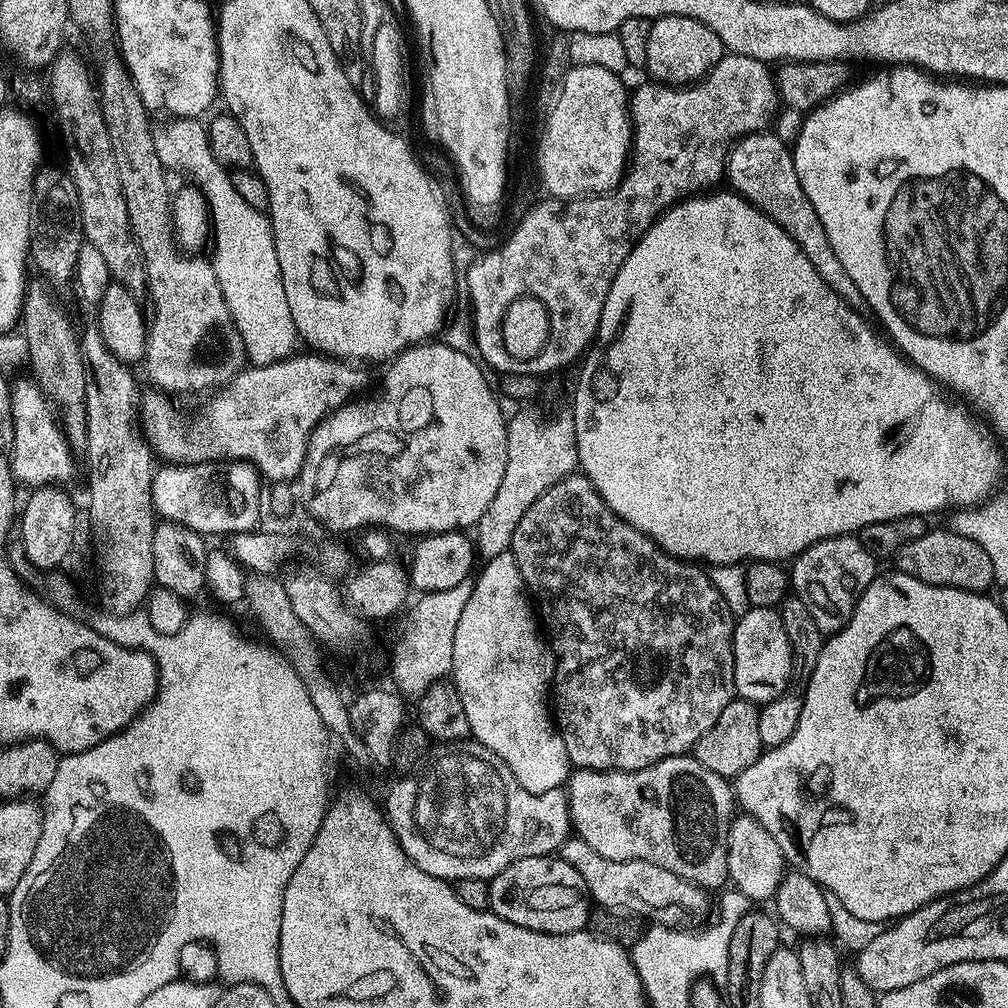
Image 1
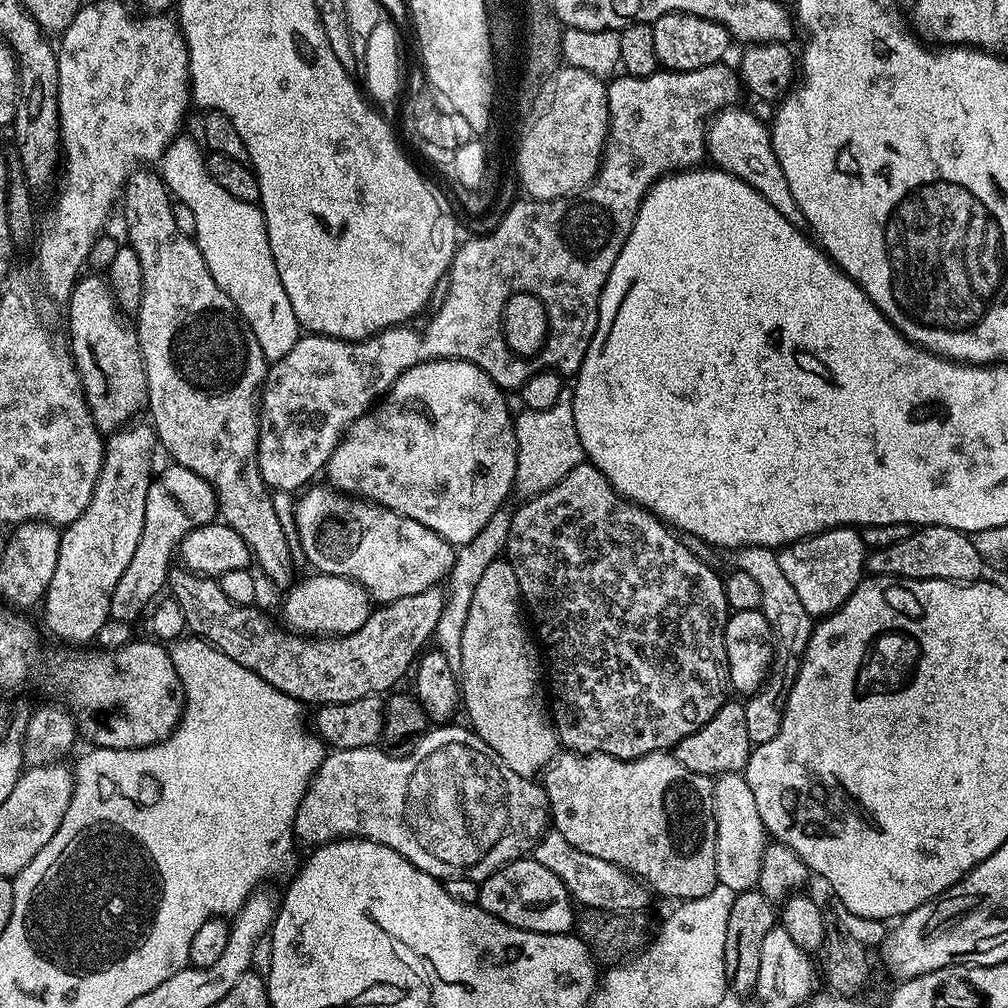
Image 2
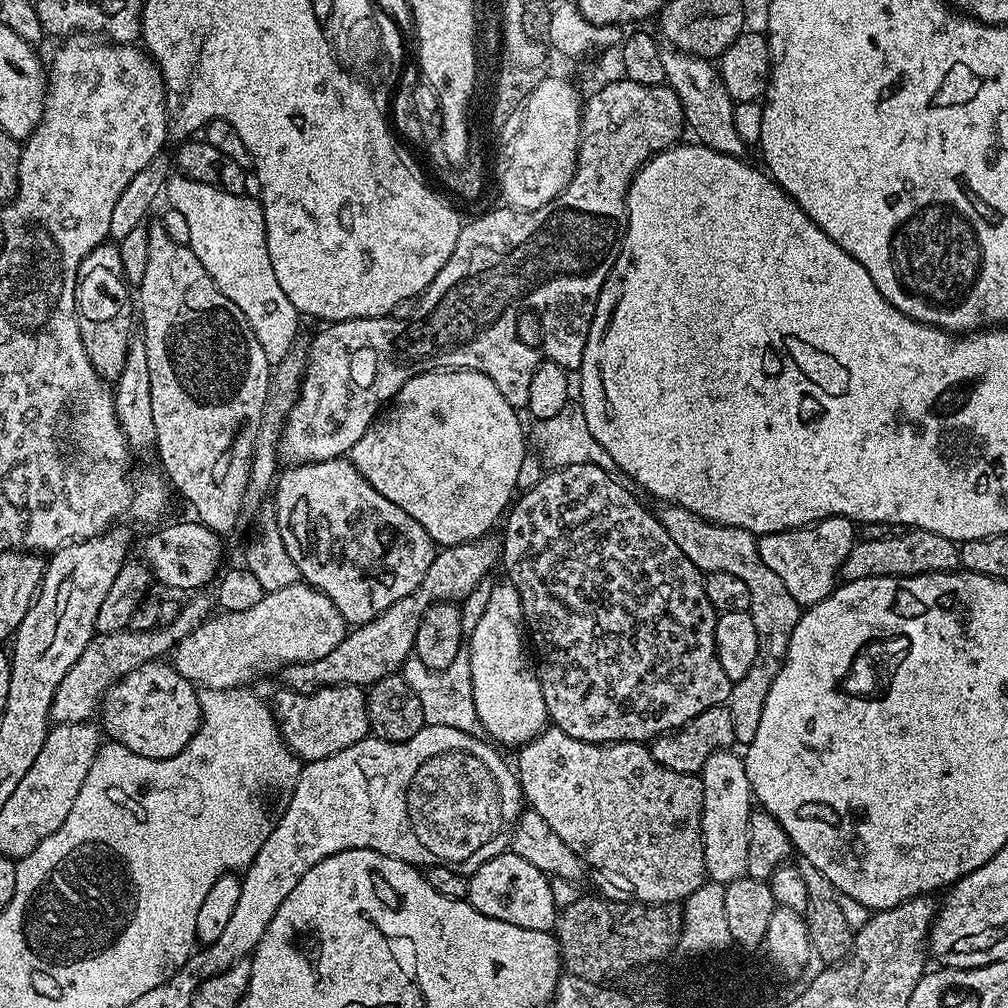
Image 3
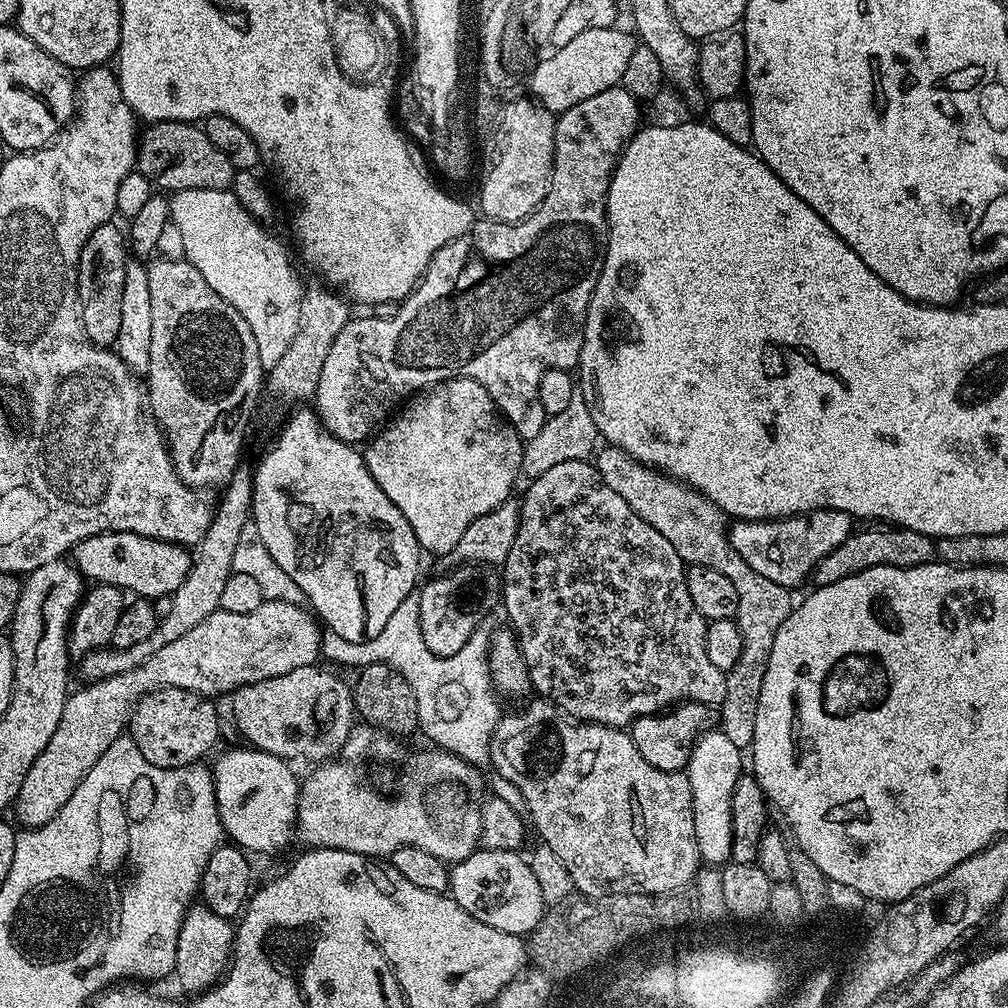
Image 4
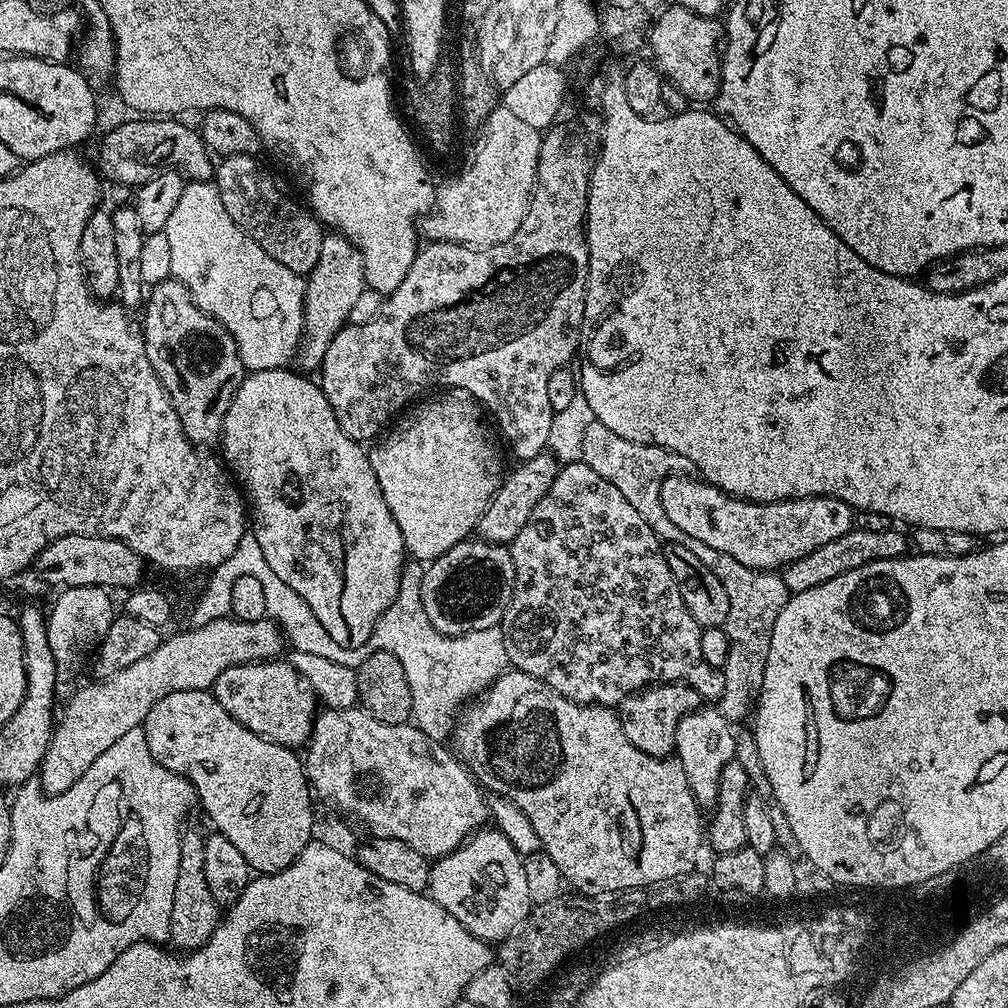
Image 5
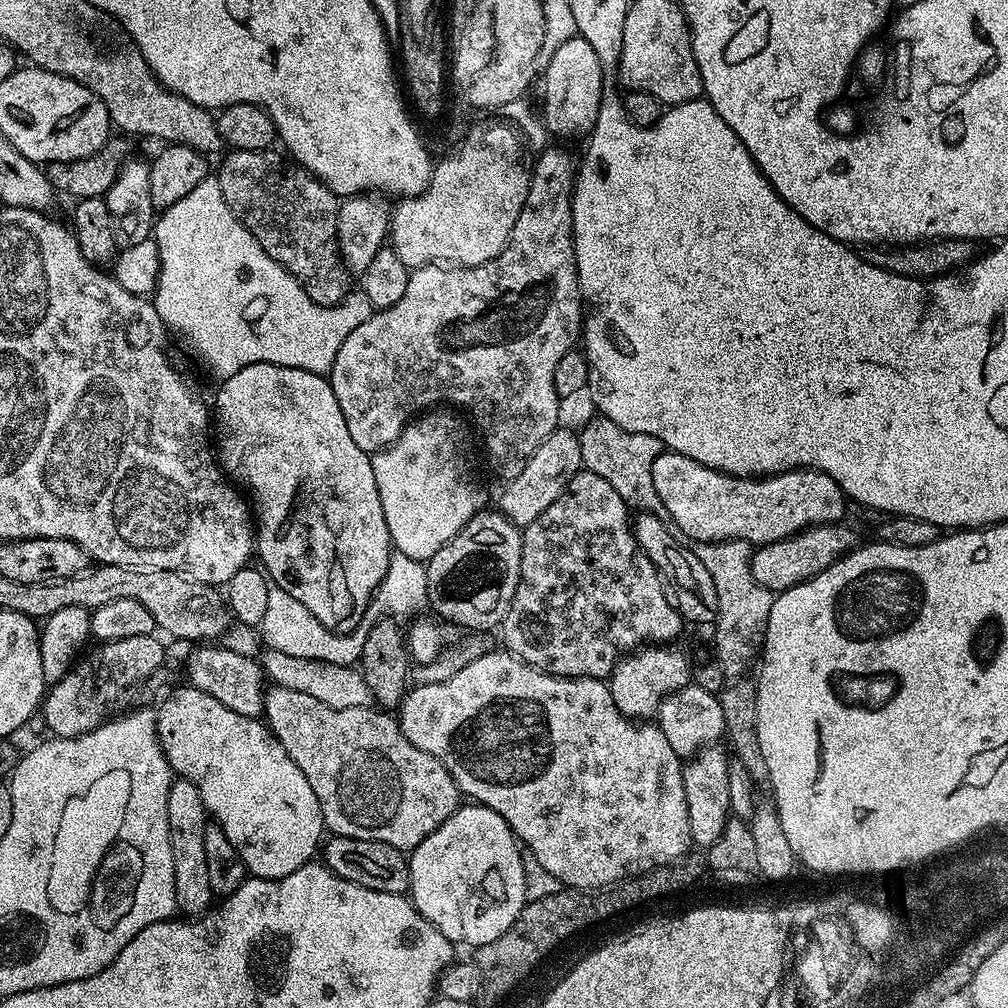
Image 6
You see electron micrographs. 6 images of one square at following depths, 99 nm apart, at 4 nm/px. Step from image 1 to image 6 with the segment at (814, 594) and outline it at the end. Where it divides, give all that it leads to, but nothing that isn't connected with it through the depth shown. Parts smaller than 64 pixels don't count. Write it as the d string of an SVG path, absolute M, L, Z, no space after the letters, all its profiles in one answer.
M663 451L653 460L650 469L650 475L653 478L654 490L656 491L656 499L659 507L664 507L668 511L667 519L673 525L677 524L686 535L687 539L692 542L723 542L726 540L745 540L747 544L759 546L769 544L770 542L778 542L782 538L790 538L794 534L803 532L806 528L812 528L816 524L834 524L845 519L844 504L846 505L846 497L844 491L838 486L838 482L834 482L834 478L830 478L830 474L819 472L816 468L795 468L789 472L779 472L776 476L731 476L725 472L714 470L710 466L706 466L702 462L694 462L694 458L686 458L686 454L678 454L677 452Z

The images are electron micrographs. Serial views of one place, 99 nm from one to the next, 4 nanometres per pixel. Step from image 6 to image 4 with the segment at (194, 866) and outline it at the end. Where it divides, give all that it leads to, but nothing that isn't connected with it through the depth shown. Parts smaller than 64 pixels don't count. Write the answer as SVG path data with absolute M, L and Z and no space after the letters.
M196 902L189 907L188 912L182 918L182 926L178 930L178 954L176 955L176 969L174 971L175 979L180 979L180 984L185 988L185 993L188 994L199 994L202 992L208 991L209 988L212 987L213 984L216 983L217 980L220 979L221 976L224 975L230 961L232 958L232 942L234 939L234 924L231 919L227 916L223 916L222 914L214 914L214 910L210 910L208 907L204 905L203 902Z

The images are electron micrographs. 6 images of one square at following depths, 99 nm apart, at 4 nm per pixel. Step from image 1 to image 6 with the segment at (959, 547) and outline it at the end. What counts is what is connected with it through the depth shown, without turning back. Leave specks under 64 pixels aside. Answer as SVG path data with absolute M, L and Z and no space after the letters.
M844 522L816 524L790 538L759 545L752 553L752 577L762 586L766 586L766 590L779 594L790 590L790 586L798 586L822 574L826 566L838 562L846 553L857 547L856 532L846 525Z

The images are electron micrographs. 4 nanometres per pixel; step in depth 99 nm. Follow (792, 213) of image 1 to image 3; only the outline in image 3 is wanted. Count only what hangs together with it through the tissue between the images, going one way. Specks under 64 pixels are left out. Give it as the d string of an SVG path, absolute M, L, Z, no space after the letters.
M671 46L661 47L662 70L667 87L678 94L678 102L684 111L684 122L687 131L693 132L699 143L707 148L718 150L727 156L743 157L744 140L736 129L736 112L734 101L720 78L717 65L703 56L691 56L688 52L680 52Z

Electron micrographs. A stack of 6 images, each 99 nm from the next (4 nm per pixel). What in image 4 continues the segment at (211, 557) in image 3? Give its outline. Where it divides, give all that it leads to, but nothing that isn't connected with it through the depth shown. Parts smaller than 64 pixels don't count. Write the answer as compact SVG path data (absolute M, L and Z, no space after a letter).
M133 532L94 534L76 544L70 560L85 581L109 584L133 597L151 601L176 592L192 566L192 554L185 545L146 538Z

